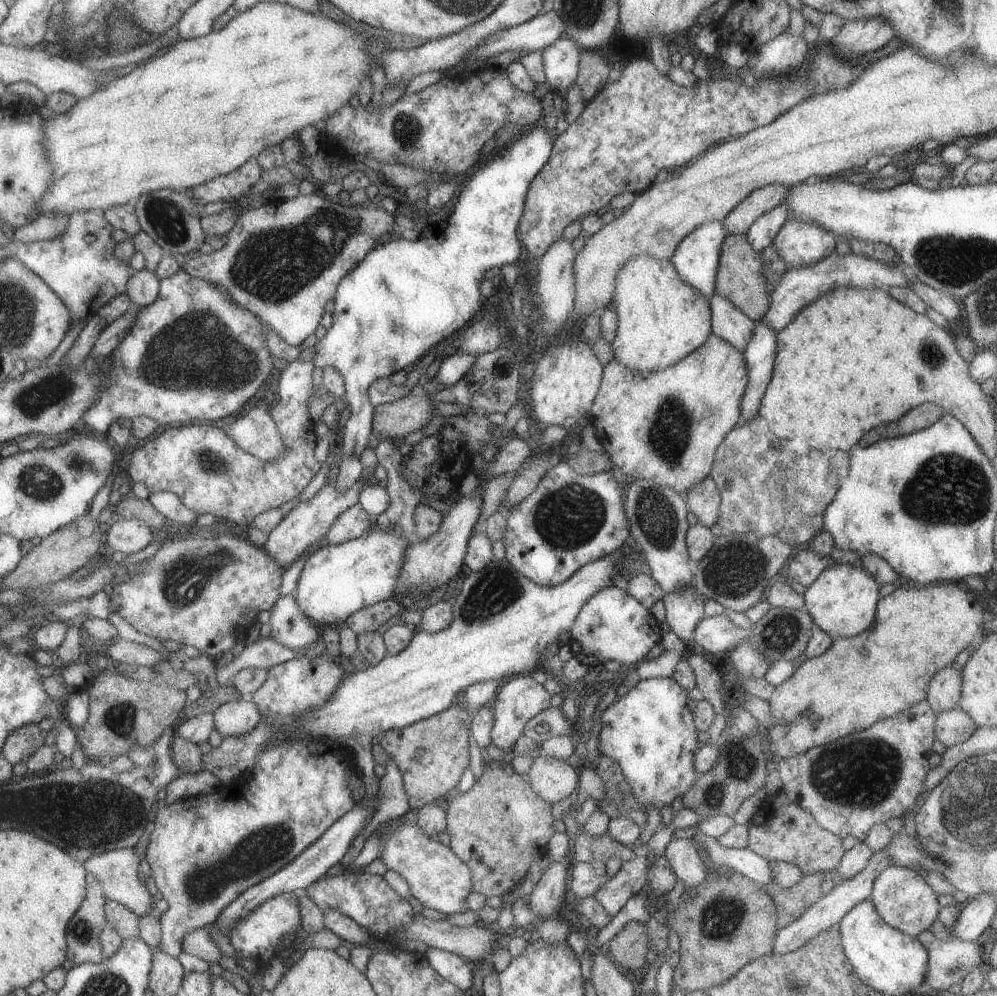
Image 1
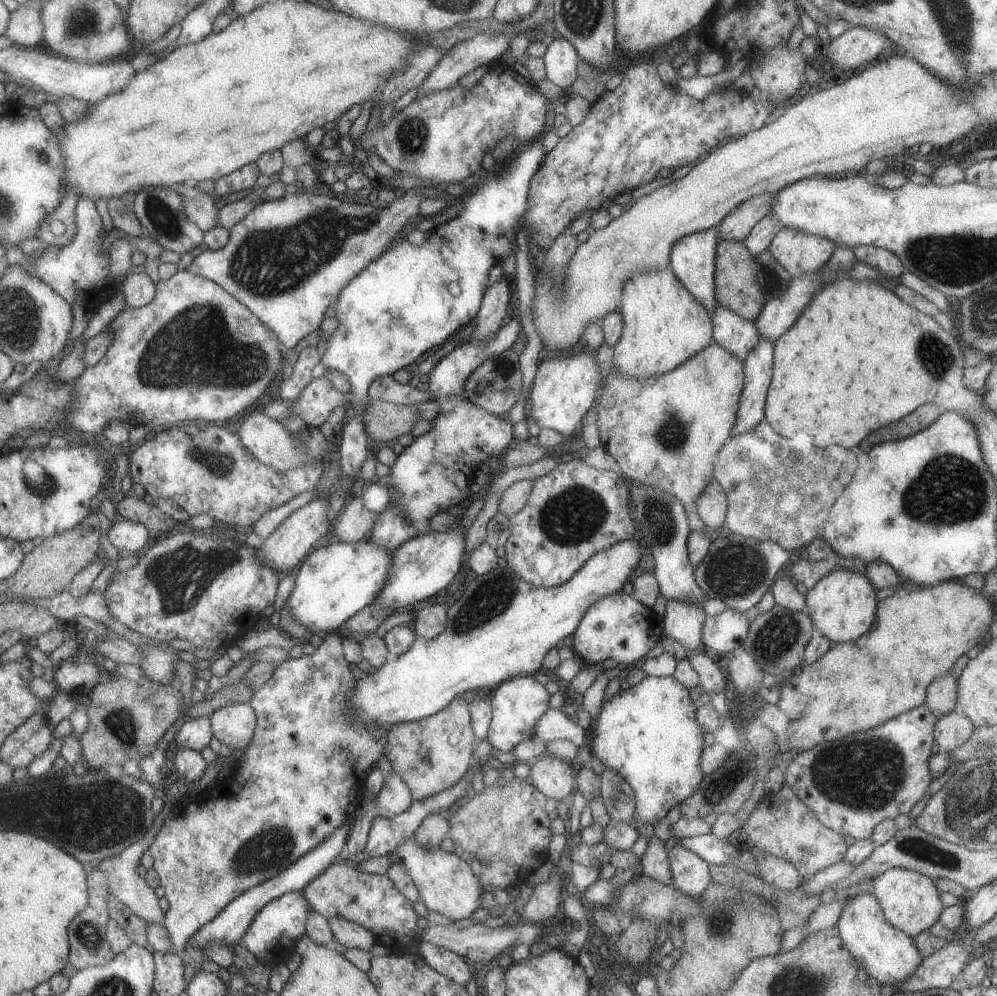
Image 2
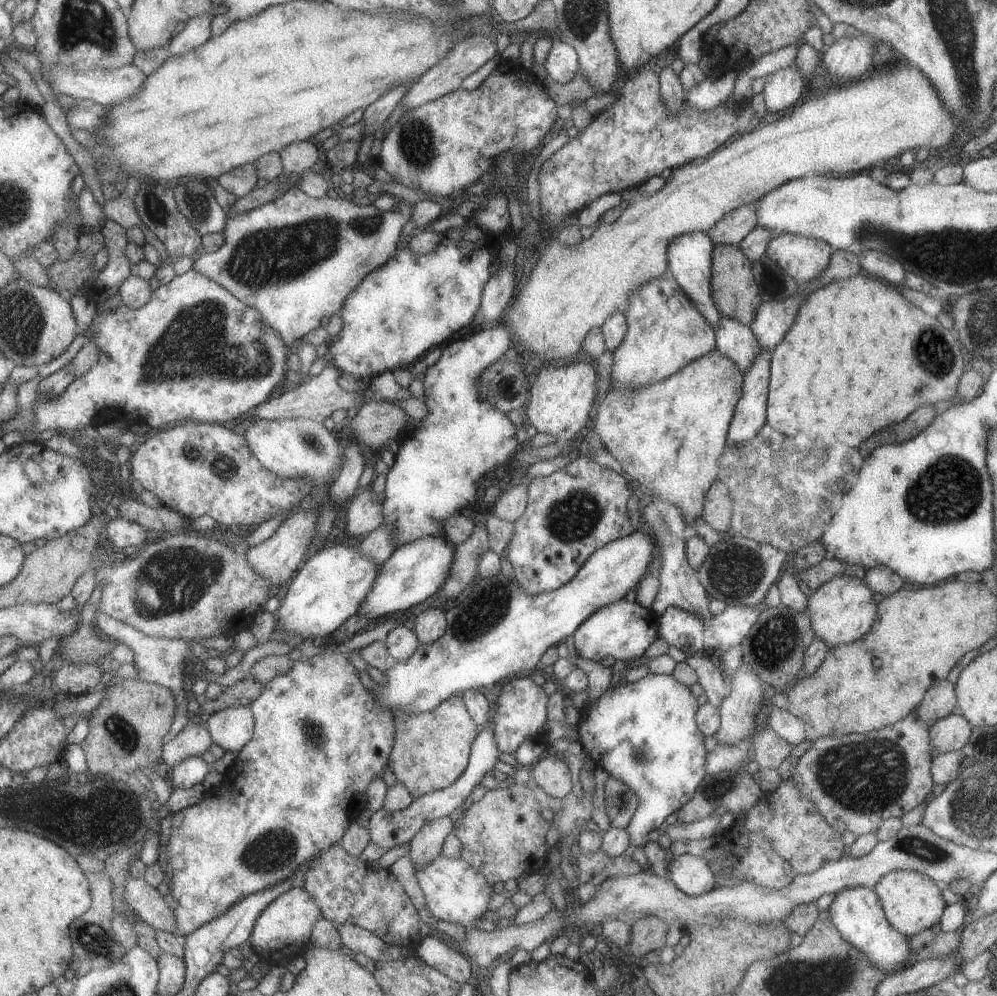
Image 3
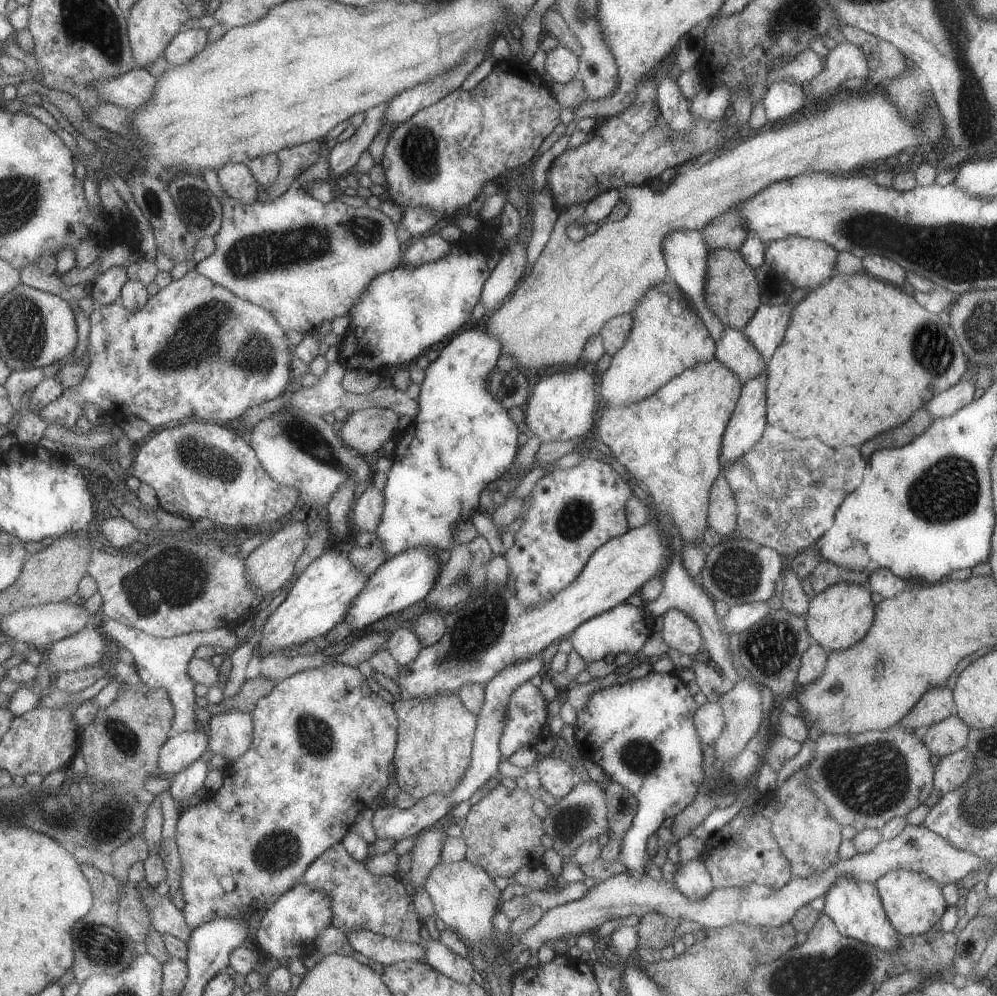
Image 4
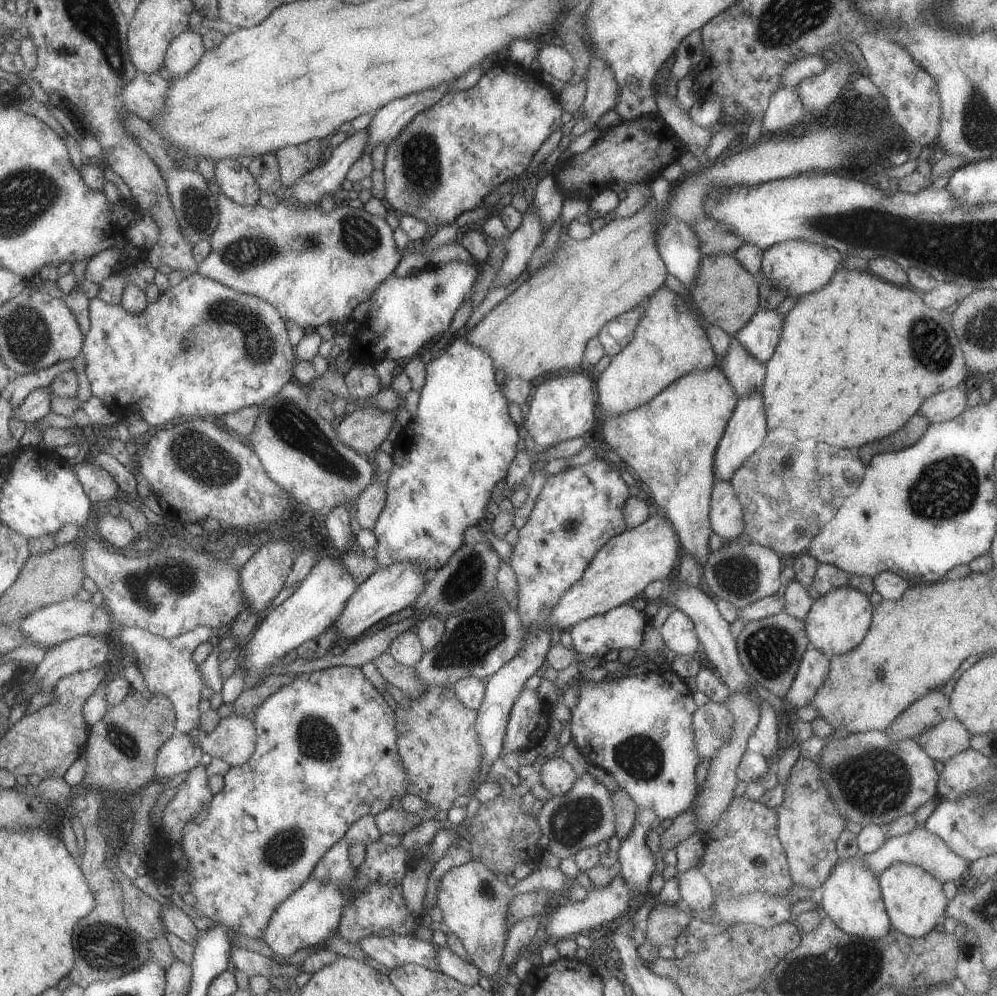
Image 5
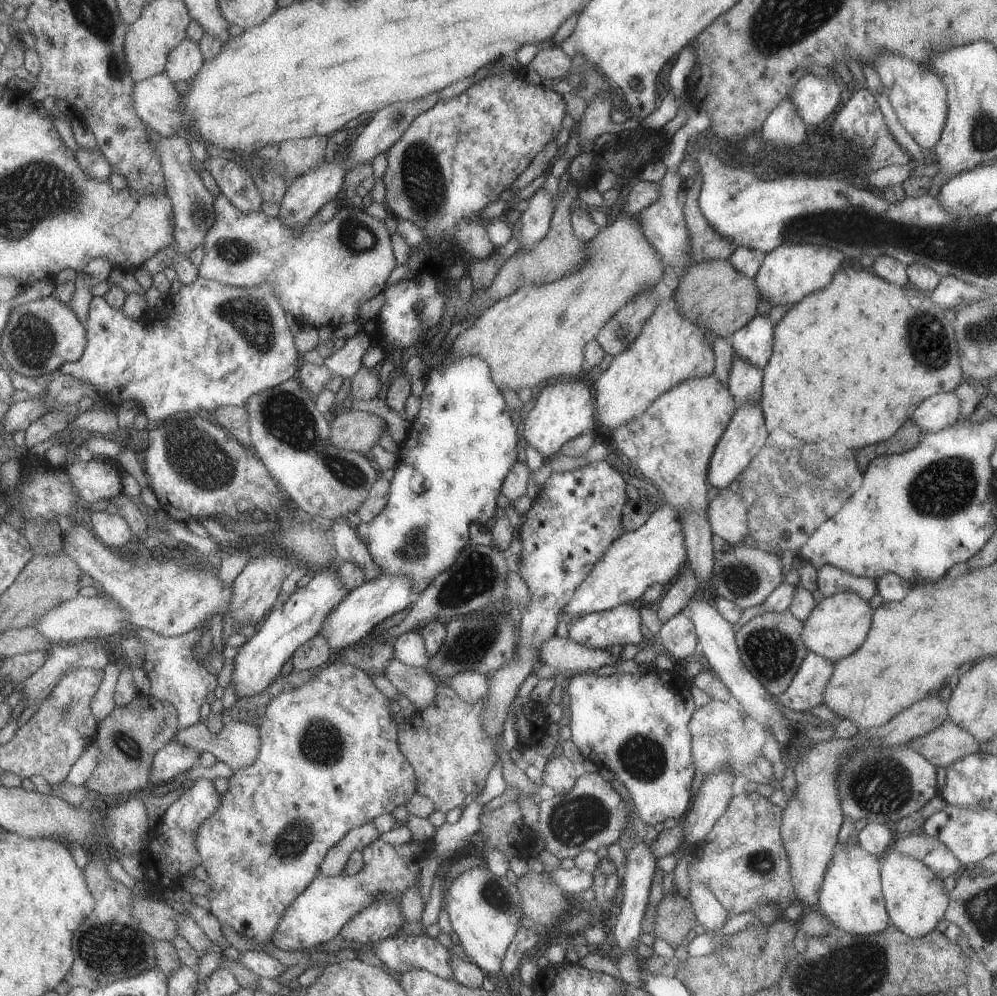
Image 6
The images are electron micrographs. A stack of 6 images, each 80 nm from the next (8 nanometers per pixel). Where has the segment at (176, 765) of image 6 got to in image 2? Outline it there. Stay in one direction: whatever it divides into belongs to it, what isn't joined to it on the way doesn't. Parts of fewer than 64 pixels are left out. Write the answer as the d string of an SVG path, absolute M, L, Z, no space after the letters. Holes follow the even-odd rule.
M208 717L184 718L179 723L178 732L168 748L167 755L175 752L175 749L191 749L200 752L212 738Z

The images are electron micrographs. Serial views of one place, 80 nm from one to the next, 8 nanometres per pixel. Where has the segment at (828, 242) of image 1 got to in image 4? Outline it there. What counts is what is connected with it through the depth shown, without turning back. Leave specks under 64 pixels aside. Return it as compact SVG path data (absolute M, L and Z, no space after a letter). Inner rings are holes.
M787 237L770 242L765 247L764 263L779 276L783 276L793 290L795 288L814 289L830 279L835 270L835 256L837 251L826 242L805 237Z

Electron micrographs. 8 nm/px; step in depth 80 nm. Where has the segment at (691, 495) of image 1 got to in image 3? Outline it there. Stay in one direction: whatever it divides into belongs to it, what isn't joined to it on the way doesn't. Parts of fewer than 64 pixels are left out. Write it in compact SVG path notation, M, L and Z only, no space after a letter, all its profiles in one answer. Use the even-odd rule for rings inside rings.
M719 478L712 482L705 493L703 510L700 517L716 532L730 531L732 500L728 495L726 484L719 480Z

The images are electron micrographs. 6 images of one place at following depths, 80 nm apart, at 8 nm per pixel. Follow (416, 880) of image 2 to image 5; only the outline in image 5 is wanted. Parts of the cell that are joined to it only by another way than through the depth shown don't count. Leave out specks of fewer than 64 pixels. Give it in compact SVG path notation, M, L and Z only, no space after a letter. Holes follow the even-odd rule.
M469 861L450 868L442 877L437 891L436 906L442 912L446 931L459 938L470 960L485 977L495 980L508 937L505 916L516 895L507 883L497 880L496 874L479 861Z

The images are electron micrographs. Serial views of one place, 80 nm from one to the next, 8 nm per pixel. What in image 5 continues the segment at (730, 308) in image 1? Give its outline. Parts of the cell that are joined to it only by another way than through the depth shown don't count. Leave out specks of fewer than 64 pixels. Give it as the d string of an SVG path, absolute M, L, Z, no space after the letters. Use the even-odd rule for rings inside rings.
M733 337L723 355L721 366L737 398L762 391L765 365L755 360Z

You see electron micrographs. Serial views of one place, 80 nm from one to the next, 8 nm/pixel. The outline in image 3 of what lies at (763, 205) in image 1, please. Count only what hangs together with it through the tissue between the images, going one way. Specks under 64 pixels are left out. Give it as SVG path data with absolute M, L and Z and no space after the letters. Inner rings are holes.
M753 202L725 212L704 233L711 239L714 246L723 244L738 247L743 238L756 225L755 220L756 214L754 213Z

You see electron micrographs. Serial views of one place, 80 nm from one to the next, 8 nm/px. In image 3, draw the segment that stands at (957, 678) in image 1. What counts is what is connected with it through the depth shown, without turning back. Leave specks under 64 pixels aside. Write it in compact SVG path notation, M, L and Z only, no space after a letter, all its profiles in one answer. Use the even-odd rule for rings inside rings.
M943 679L931 685L925 691L914 713L917 718L931 725L931 722L953 714L956 708L954 684L947 679Z

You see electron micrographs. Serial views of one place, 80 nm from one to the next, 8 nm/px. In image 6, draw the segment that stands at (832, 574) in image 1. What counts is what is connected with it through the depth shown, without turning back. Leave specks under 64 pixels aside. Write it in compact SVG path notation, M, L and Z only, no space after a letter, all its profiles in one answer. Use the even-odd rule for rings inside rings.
M838 592L815 603L804 620L801 640L807 650L834 663L856 651L865 640L872 620L873 609L858 594Z

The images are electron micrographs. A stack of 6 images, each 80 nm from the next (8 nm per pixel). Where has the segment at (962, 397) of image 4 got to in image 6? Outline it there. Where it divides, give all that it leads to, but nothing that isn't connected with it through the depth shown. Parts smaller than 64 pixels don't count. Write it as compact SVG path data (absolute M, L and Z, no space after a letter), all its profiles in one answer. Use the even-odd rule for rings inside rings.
M954 392L939 393L922 400L909 420L914 422L921 434L936 433L957 421L959 403Z

